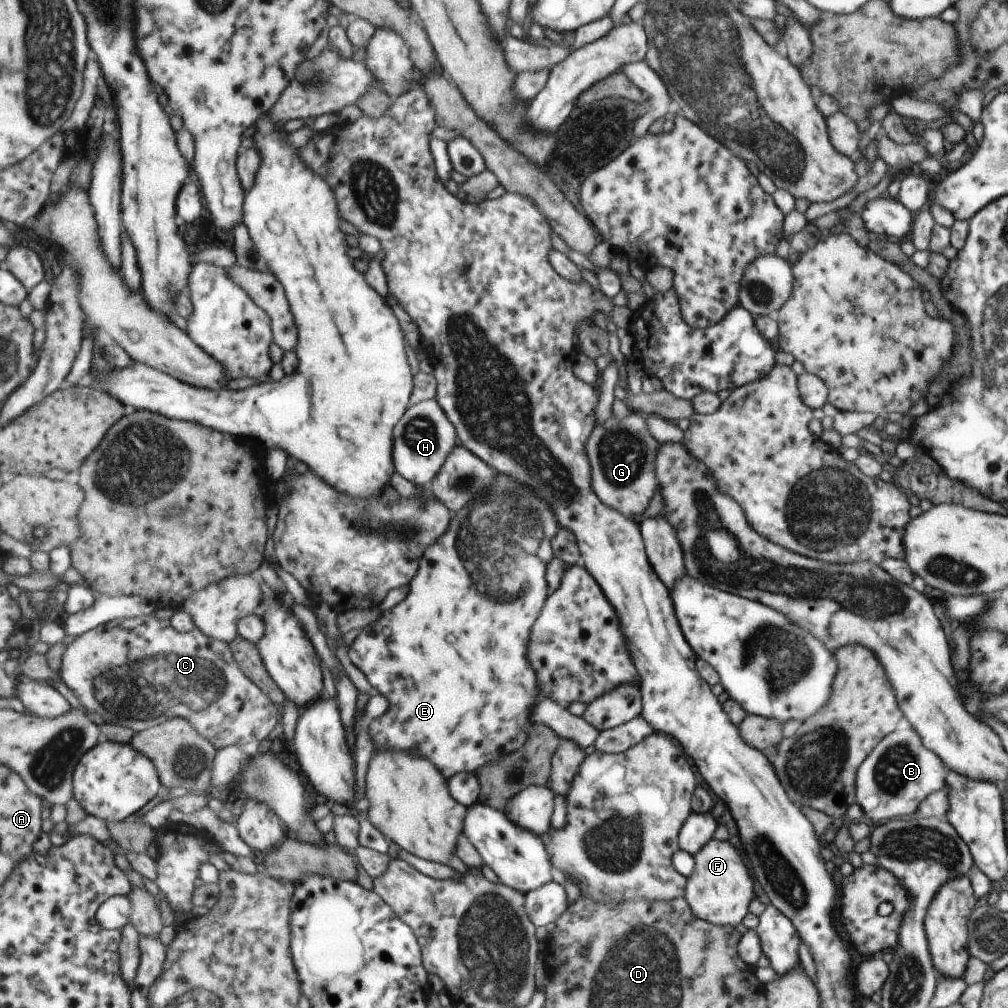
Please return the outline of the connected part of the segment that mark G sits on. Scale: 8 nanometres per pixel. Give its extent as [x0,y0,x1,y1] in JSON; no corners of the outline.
[585,412,658,516]

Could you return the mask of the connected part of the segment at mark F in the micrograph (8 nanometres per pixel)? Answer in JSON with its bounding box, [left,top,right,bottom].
[684,839,753,927]

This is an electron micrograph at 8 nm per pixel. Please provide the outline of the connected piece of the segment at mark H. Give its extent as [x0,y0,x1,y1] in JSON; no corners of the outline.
[390,400,456,487]

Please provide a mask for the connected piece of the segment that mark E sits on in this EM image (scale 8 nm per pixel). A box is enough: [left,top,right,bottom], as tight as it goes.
[348,474,559,778]

